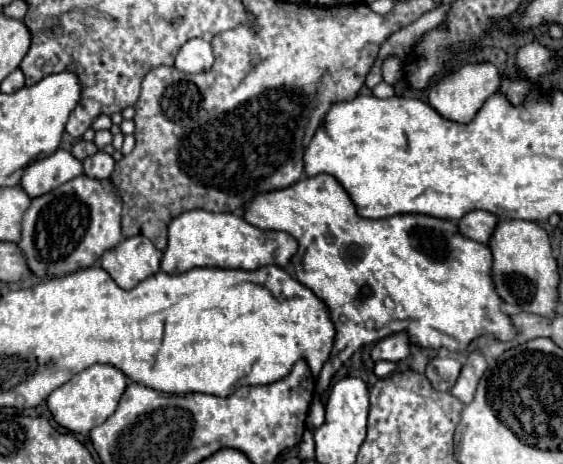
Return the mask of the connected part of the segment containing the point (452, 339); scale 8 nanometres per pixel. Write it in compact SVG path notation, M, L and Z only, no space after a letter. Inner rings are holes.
M327 173L315 177L303 177L295 185L285 189L275 189L267 193L257 193L245 207L243 217L269 231L285 231L293 235L299 243L297 253L291 257L289 269L297 281L309 287L319 299L323 299L331 311L331 321L335 323L337 335L331 359L321 369L315 395L323 397L329 389L331 377L341 365L363 345L375 343L391 333L405 329L411 343L421 347L447 347L449 351L465 349L477 335L495 335L501 341L509 341L515 335L509 315L499 311L499 295L495 293L491 281L491 251L483 243L475 243L461 237L453 221L403 213L387 219L363 219L347 191L341 183ZM363 285L371 287L373 297L359 297Z

